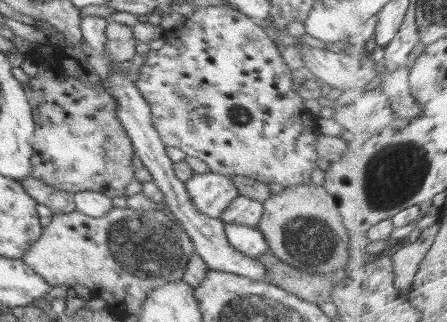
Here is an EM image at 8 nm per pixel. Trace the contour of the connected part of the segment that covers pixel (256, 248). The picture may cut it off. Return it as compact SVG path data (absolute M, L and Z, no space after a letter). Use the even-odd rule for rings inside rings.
M224 222L224 231L230 245L248 257L255 258L270 250L266 239L258 228Z

